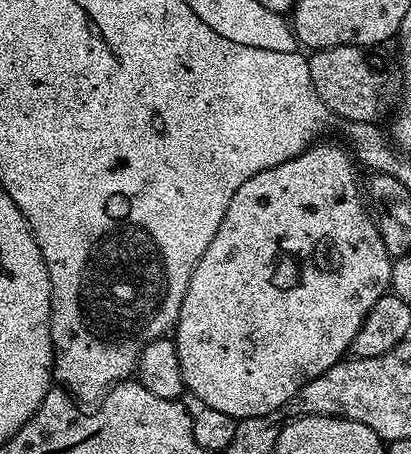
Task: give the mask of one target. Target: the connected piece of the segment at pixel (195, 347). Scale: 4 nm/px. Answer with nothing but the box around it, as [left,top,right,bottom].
[175,141,394,420]

